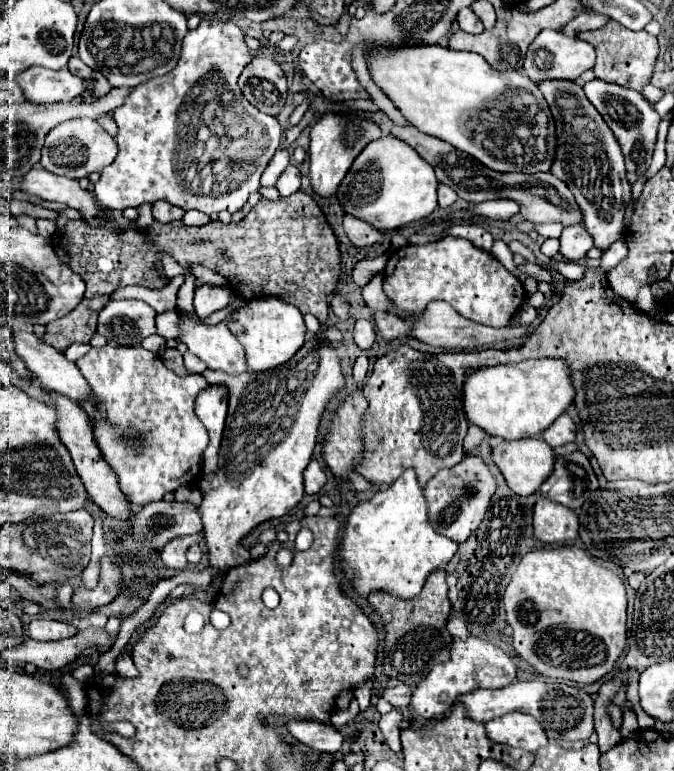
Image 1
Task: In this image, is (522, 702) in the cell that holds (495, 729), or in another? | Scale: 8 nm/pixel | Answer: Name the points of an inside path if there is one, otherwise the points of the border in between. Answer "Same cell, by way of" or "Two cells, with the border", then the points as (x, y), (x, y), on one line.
Two cells, with the border (485, 723), (494, 718), (505, 716), (510, 712), (523, 712), (533, 716), (542, 725), (548, 742)

